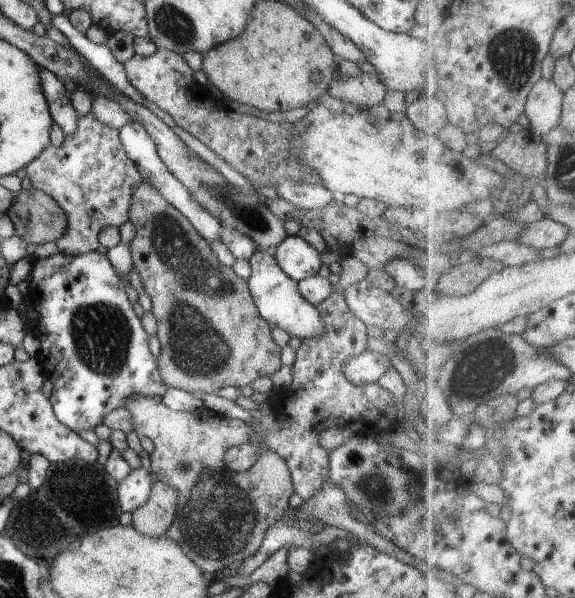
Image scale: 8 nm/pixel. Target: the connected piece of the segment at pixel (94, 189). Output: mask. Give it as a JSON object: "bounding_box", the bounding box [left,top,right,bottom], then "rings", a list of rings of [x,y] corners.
{"bounding_box":[23,112,143,256],"rings":[[[91,112],[79,117],[74,136],[65,138],[61,147],[49,144],[27,167],[24,167],[23,172],[29,177],[33,188],[50,195],[66,213],[68,219],[66,232],[55,243],[59,252],[70,256],[78,256],[99,249],[99,232],[107,226],[119,228],[128,220],[133,188],[143,181],[135,164],[127,157],[123,149],[118,130],[103,125]]]}

